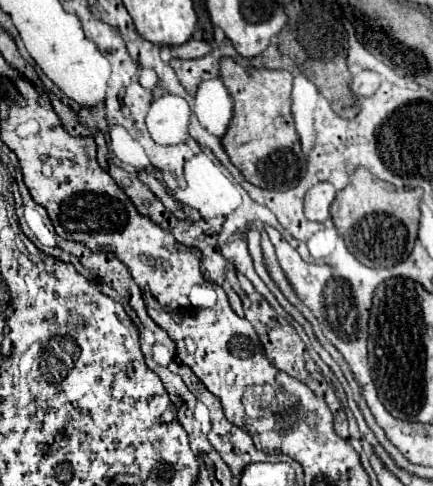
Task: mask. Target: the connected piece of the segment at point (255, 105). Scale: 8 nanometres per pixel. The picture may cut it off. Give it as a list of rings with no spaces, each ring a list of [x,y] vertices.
[[[230,57],[220,59],[220,77],[232,95],[234,101],[234,115],[232,121],[222,137],[222,147],[230,159],[230,163],[244,175],[244,179],[256,187],[286,191],[298,185],[298,181],[306,175],[306,155],[300,149],[300,139],[294,129],[292,119],[292,75],[286,69],[256,69],[256,67],[242,67]]]

